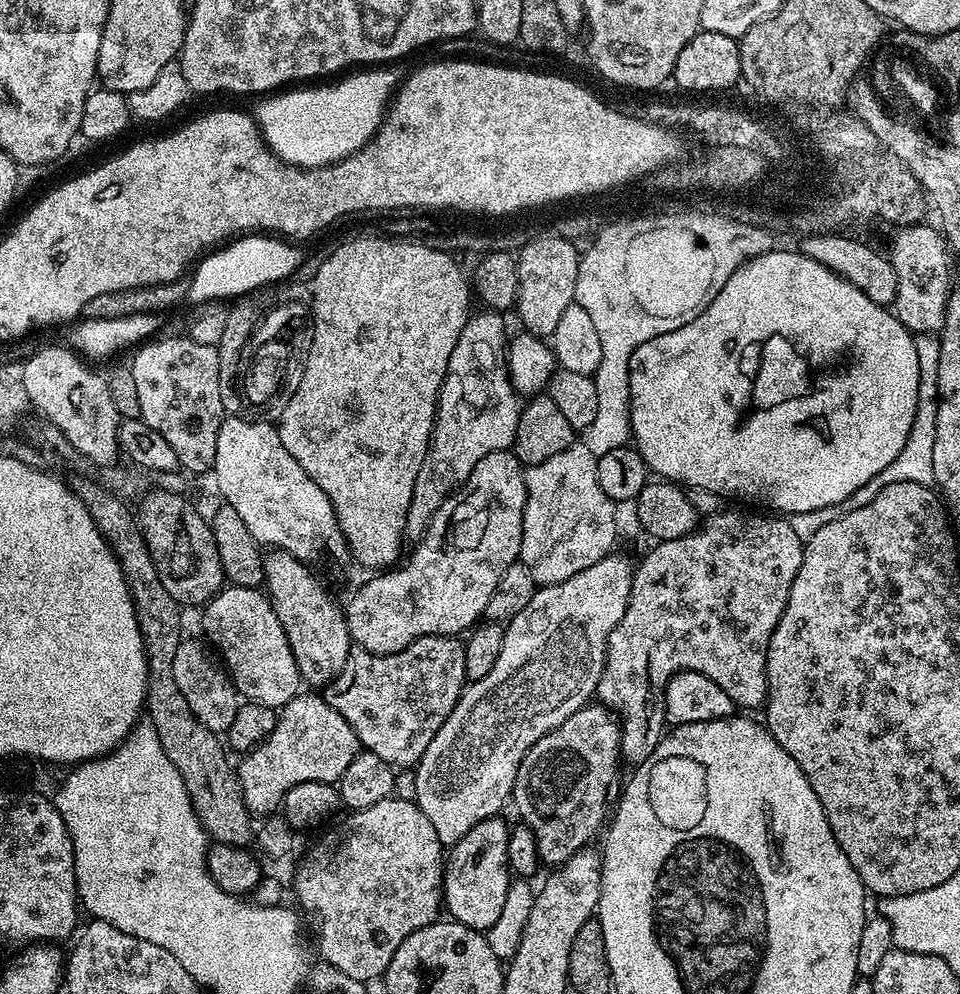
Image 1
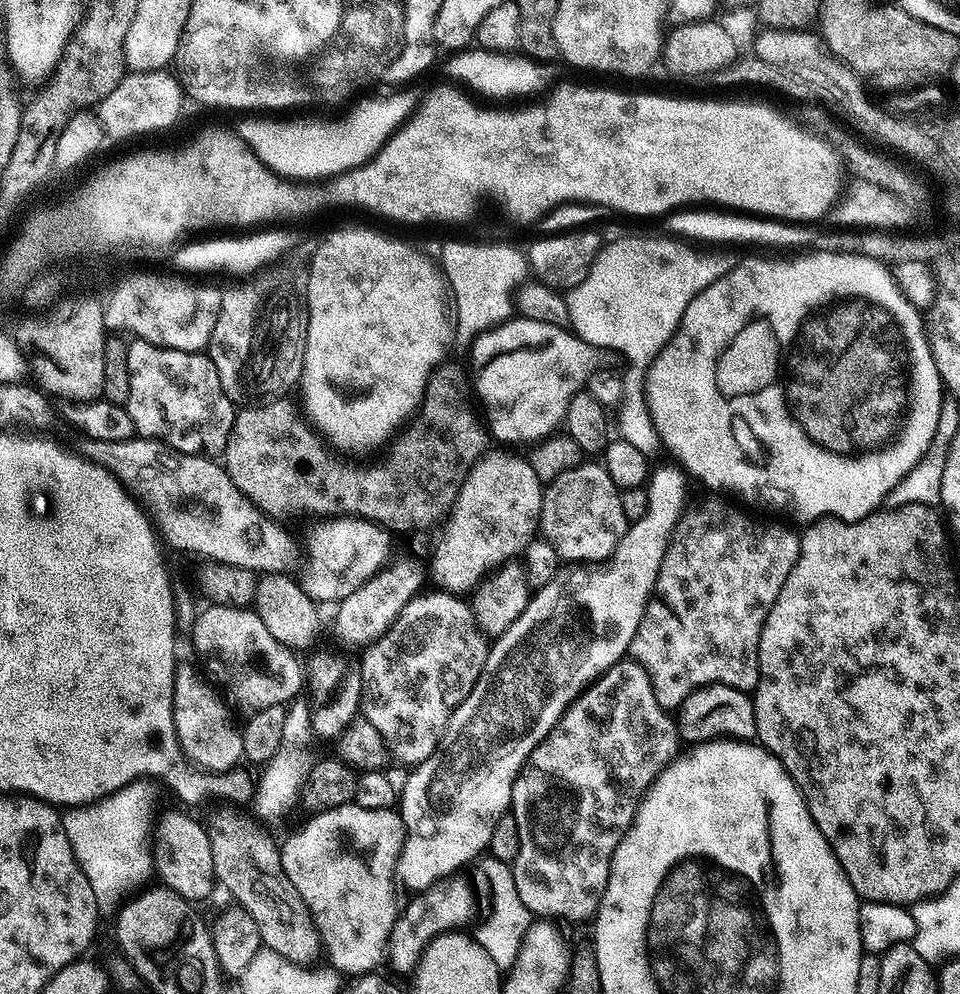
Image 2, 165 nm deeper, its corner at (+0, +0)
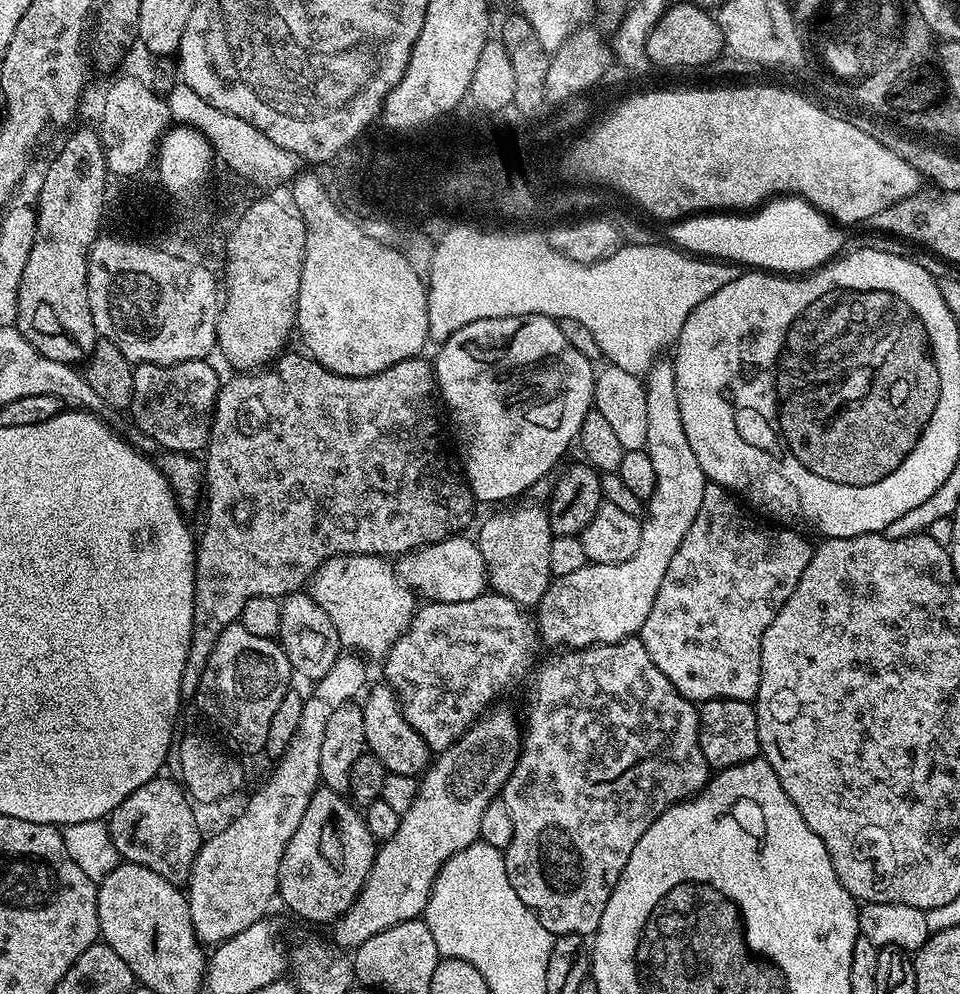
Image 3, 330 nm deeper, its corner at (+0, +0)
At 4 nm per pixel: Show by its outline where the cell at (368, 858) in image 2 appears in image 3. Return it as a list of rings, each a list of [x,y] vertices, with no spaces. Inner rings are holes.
[[[317,788],[282,854],[279,899],[284,899],[285,906],[302,919],[331,925],[351,908],[363,890],[377,847],[363,815],[341,793]]]

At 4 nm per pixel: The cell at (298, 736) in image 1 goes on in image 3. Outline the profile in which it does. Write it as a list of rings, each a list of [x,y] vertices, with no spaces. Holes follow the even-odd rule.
[[[387,682],[379,683],[376,685],[373,683],[367,689],[362,700],[367,751],[376,756],[378,762],[382,762],[382,766],[389,774],[419,777],[429,767],[430,750],[426,746],[422,734],[418,734],[418,730],[414,730],[414,726],[410,726],[410,722],[406,722],[404,711],[400,708],[400,699],[396,696],[395,690]]]

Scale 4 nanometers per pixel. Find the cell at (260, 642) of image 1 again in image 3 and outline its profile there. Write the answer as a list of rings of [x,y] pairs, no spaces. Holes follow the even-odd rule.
[[[239,622],[232,623],[222,630],[217,644],[206,663],[205,673],[202,674],[198,705],[220,727],[220,732],[233,744],[233,749],[241,748],[244,752],[264,752],[264,743],[270,734],[270,721],[274,718],[274,710],[278,710],[278,702],[293,683],[294,673],[292,664],[286,658],[283,648],[275,639],[258,638],[258,634],[250,634]]]

